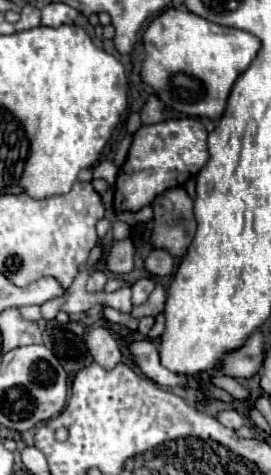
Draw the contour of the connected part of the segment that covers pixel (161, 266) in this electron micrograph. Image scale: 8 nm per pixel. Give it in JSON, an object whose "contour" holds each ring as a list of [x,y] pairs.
{"contour":[[[155,249],[147,259],[145,259],[145,267],[149,271],[149,275],[153,277],[163,277],[169,275],[175,267],[175,261],[171,257],[171,253],[167,253],[165,249]]]}

